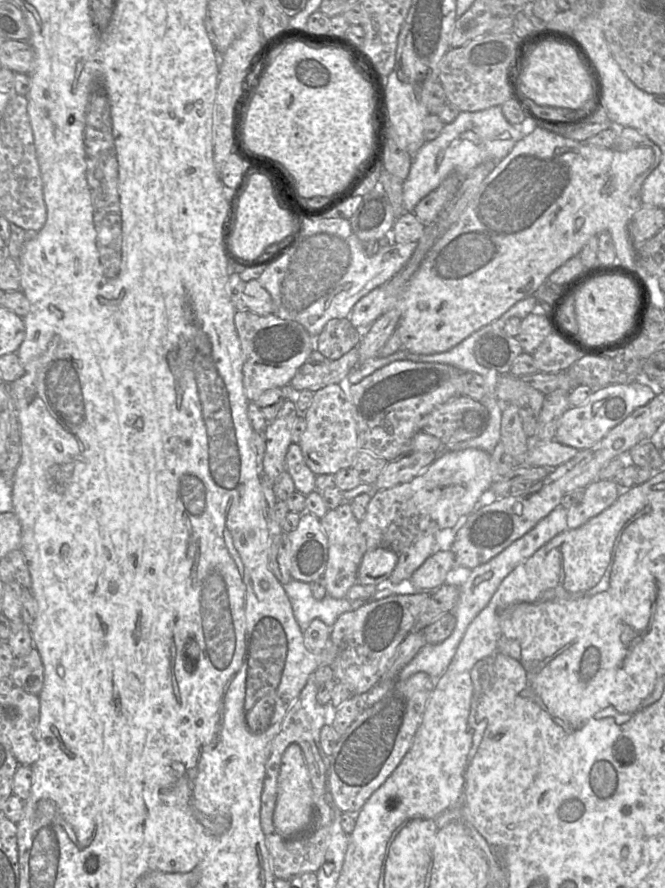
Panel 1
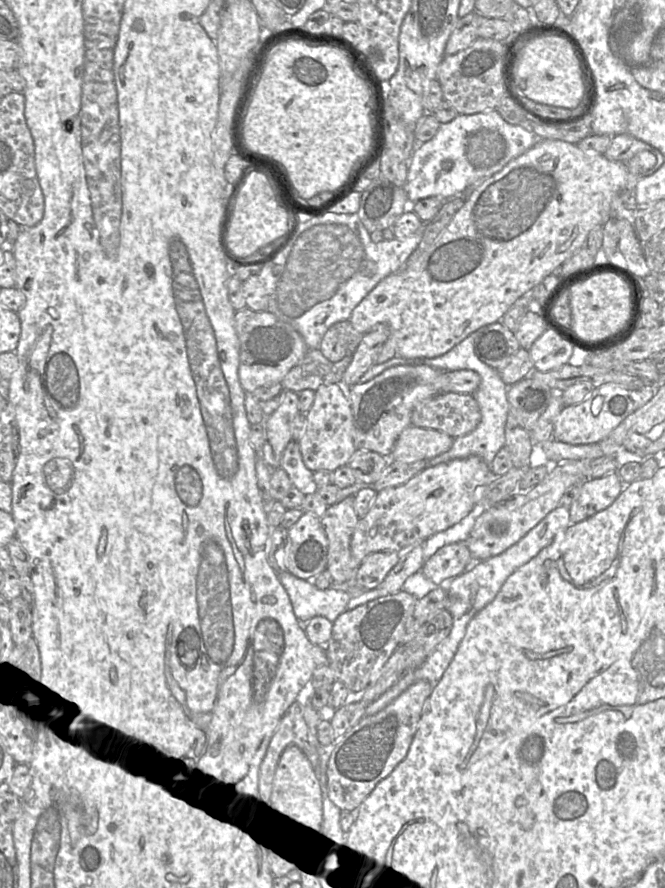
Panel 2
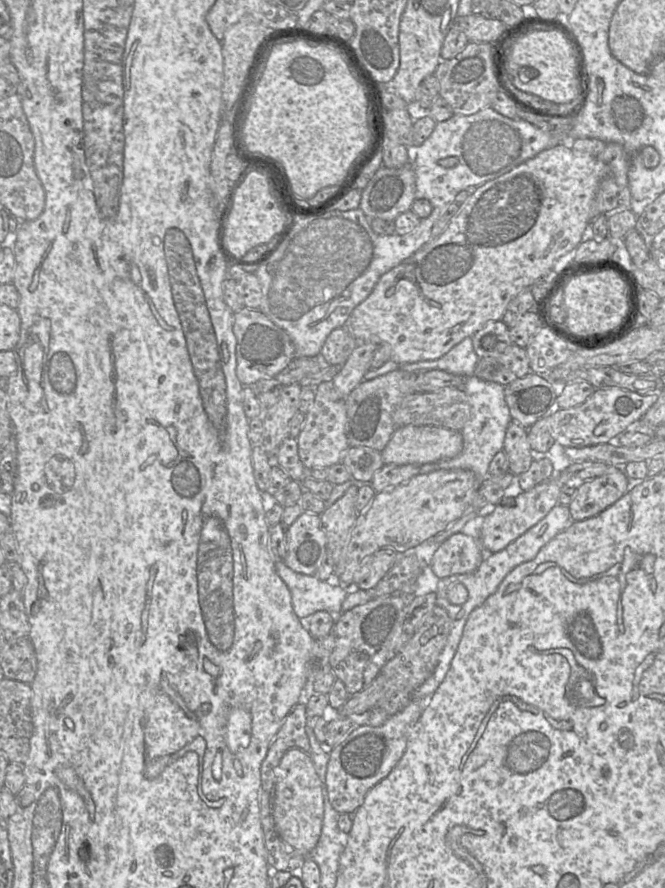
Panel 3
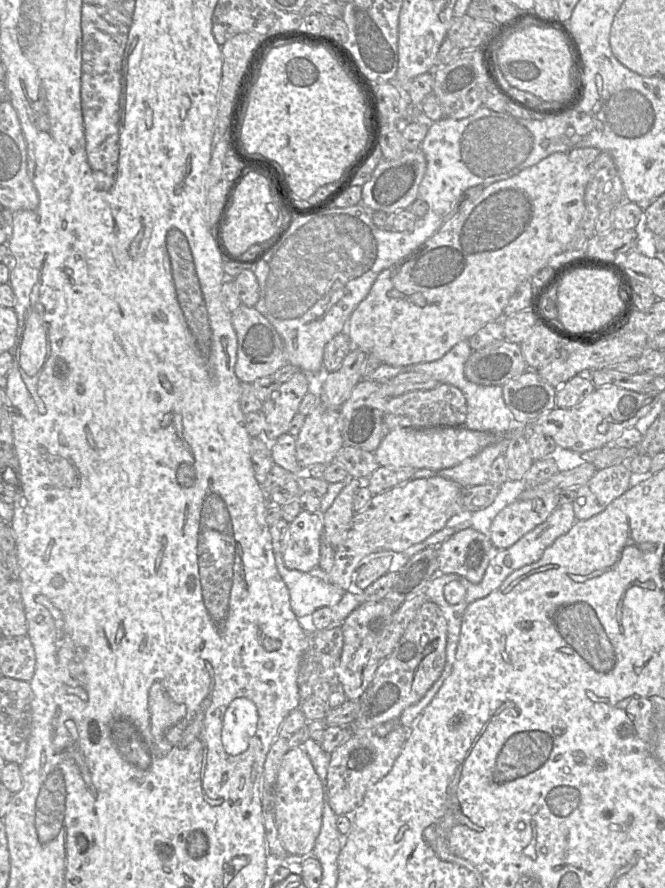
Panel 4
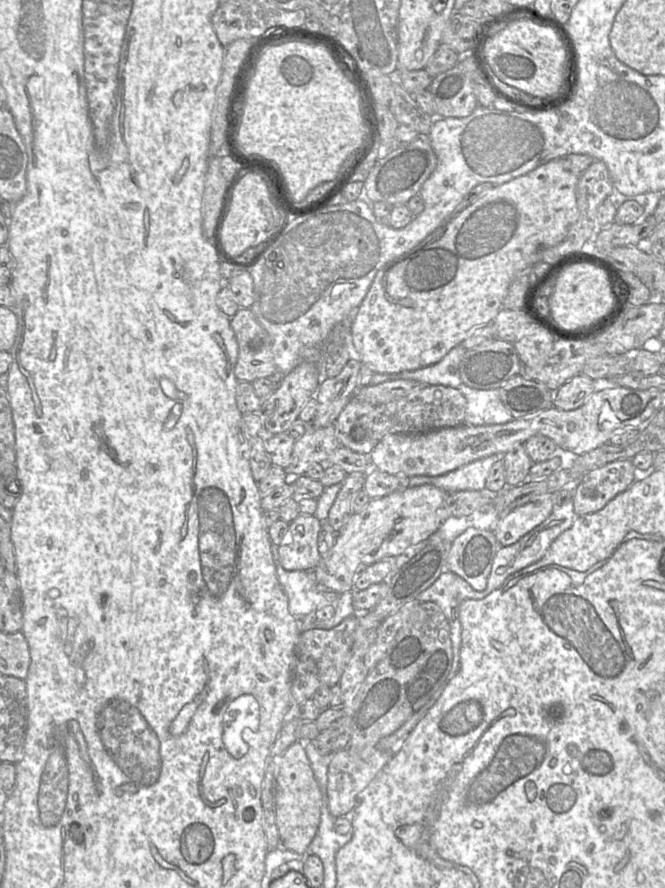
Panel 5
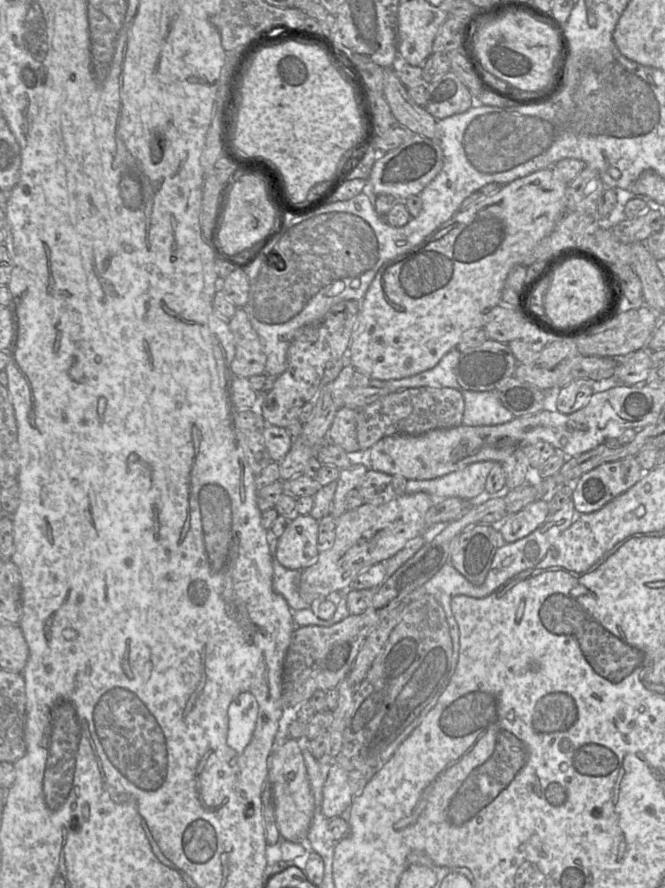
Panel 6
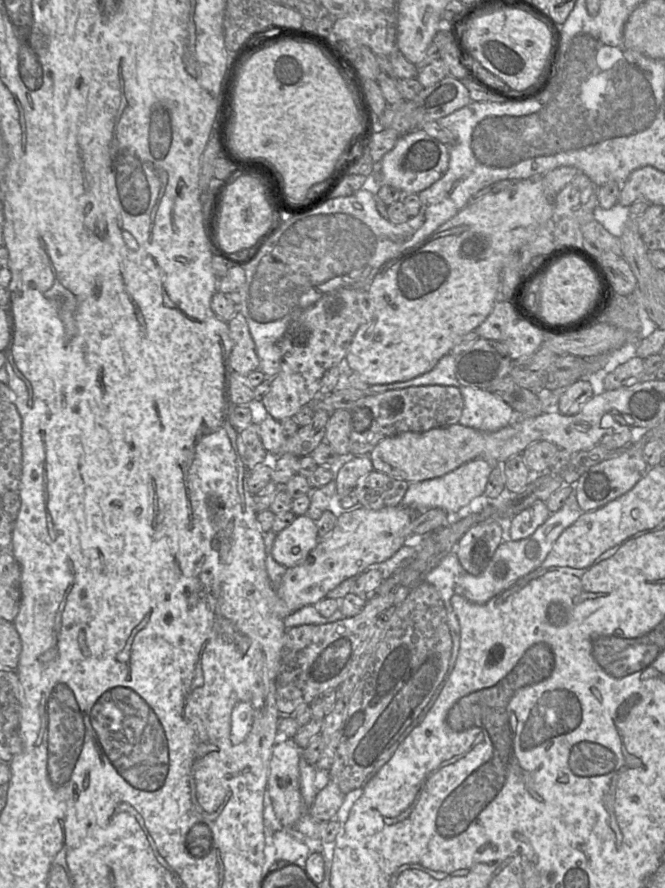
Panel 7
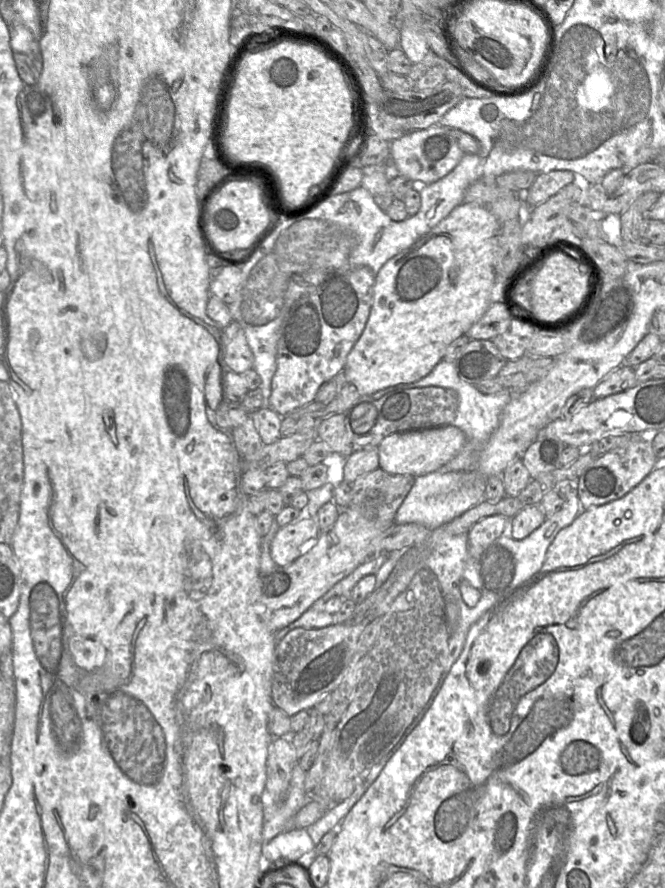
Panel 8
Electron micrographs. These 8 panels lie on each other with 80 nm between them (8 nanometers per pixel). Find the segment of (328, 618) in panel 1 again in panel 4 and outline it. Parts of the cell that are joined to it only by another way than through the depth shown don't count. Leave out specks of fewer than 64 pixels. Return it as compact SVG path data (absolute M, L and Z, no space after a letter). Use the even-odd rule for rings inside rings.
M274 552L274 557L278 572L289 590L291 609L297 618L312 616L321 607L334 608L342 599L345 591L332 584L319 567L306 573L287 568L281 553Z

